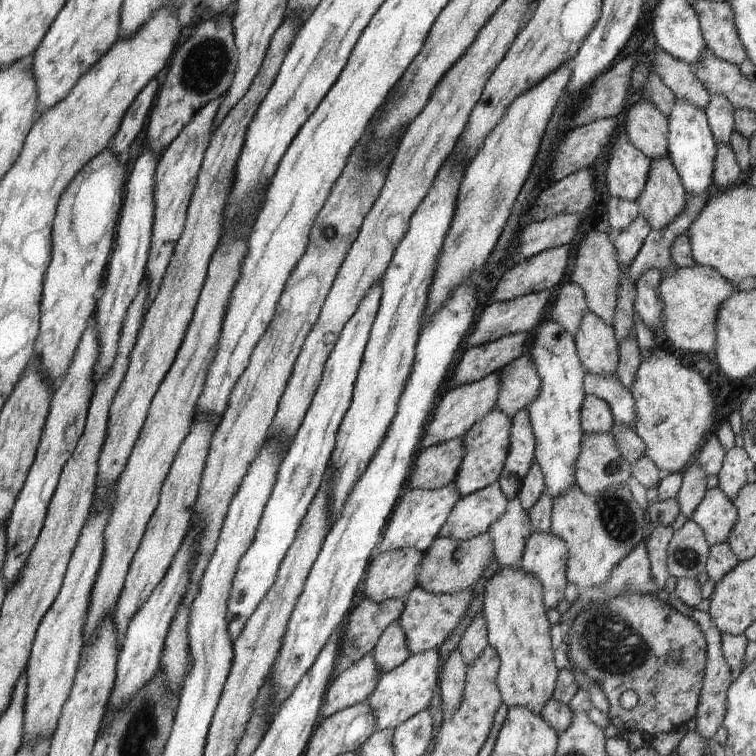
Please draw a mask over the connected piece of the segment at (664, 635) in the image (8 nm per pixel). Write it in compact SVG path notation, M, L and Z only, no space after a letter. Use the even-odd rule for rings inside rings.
M624 593L623 595L618 595L617 597L611 597L609 600L604 602L597 601L585 607L574 619L572 622L566 623L564 621L565 629L565 641L563 642L563 649L565 649L569 662L576 669L585 675L588 675L591 681L602 689L602 692L606 695L608 703L610 703L610 713L608 715L609 722L612 724L613 728L616 729L626 729L632 732L646 732L650 736L656 736L659 733L670 732L672 728L684 726L688 724L689 721L695 717L696 708L698 705L698 698L700 695L700 690L702 689L704 670L706 667L706 642L698 624L694 623L694 620L691 620L689 617L686 617L680 612L677 612L675 609L672 609L668 603L662 602L657 595L654 593ZM672 650L678 650L680 652L680 658L674 662L669 659L669 653ZM632 690L638 696L638 704L632 708L632 710L625 710L622 708L620 703L620 698L623 692Z

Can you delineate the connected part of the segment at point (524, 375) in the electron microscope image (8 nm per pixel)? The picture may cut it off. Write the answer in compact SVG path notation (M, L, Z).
M522 354L499 371L499 390L495 409L512 418L535 400L541 379L531 359Z

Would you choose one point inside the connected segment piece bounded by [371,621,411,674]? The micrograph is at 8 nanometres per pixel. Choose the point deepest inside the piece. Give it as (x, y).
(391, 650)

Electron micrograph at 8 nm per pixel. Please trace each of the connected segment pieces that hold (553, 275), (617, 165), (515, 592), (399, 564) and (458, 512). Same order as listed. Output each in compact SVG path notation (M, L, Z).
M565 245L547 249L516 264L496 284L491 302L512 301L533 293L550 291L565 276L568 259L569 246Z
M620 138L612 148L606 168L607 188L610 195L628 201L637 201L646 185L651 164L628 138Z
M501 567L488 577L484 588L484 619L487 638L500 660L497 688L503 704L528 708L541 715L542 708L553 698L558 668L551 644L551 624L543 602L540 580L517 567Z
M406 548L376 554L370 562L365 595L376 603L400 599L415 587L416 568L421 564L422 552Z
M498 482L462 497L450 512L437 537L466 541L481 536L505 514L508 502Z

